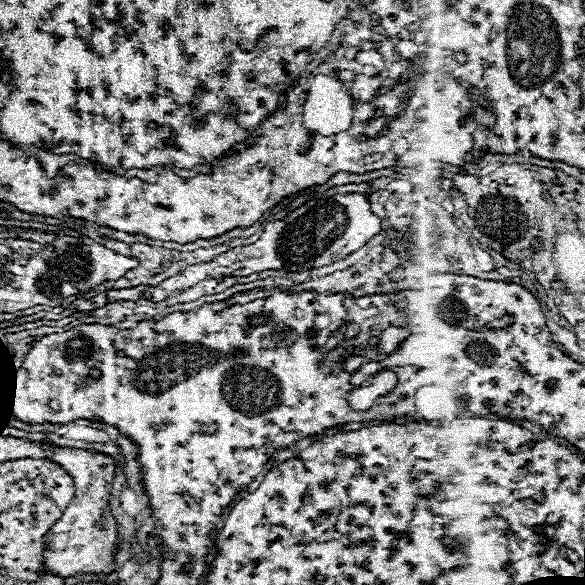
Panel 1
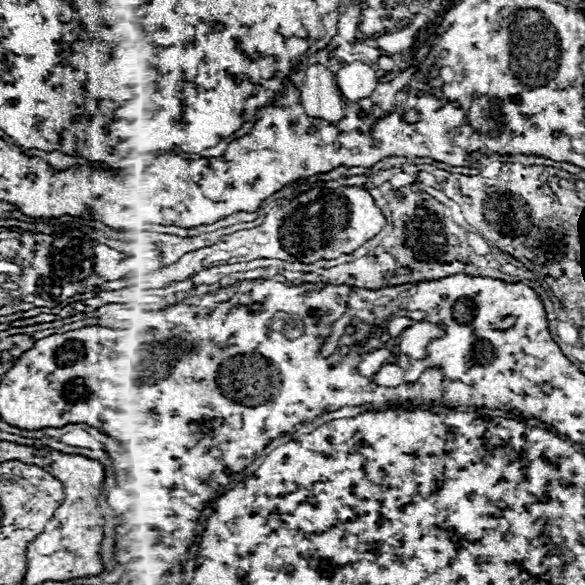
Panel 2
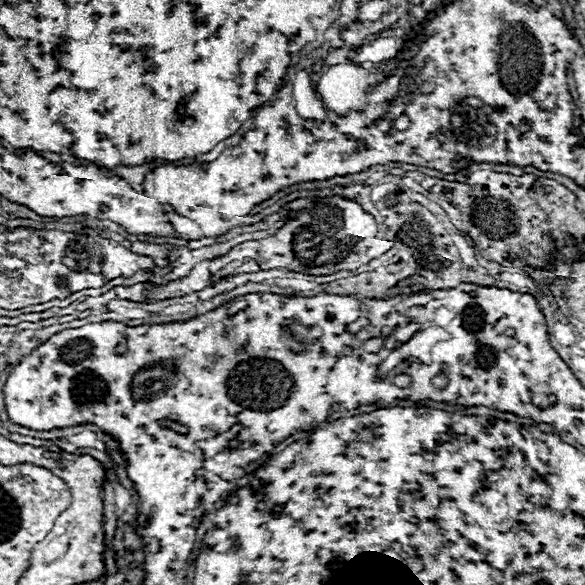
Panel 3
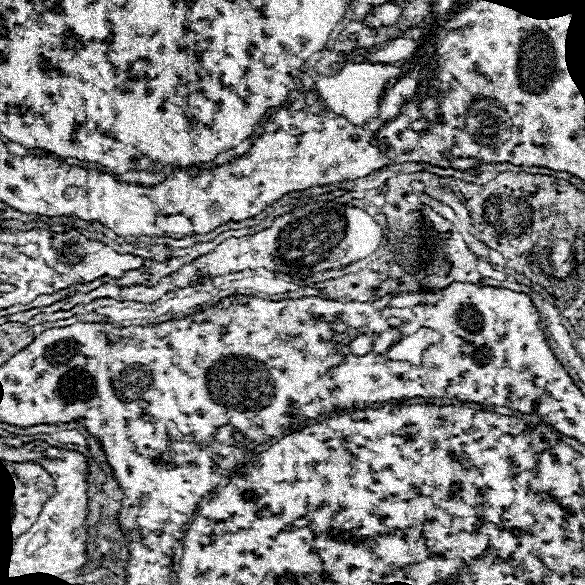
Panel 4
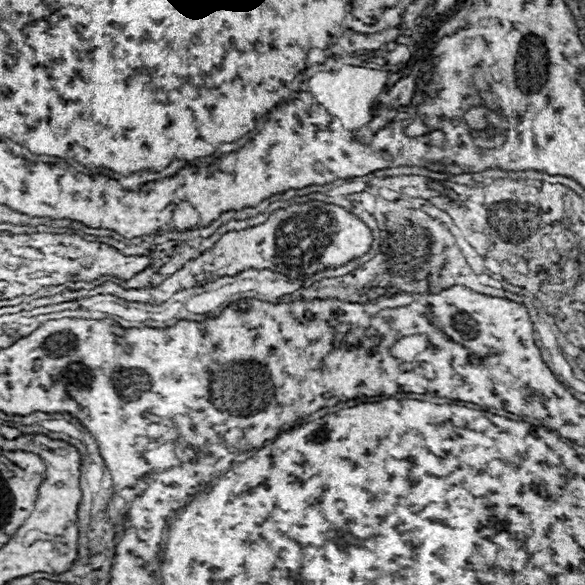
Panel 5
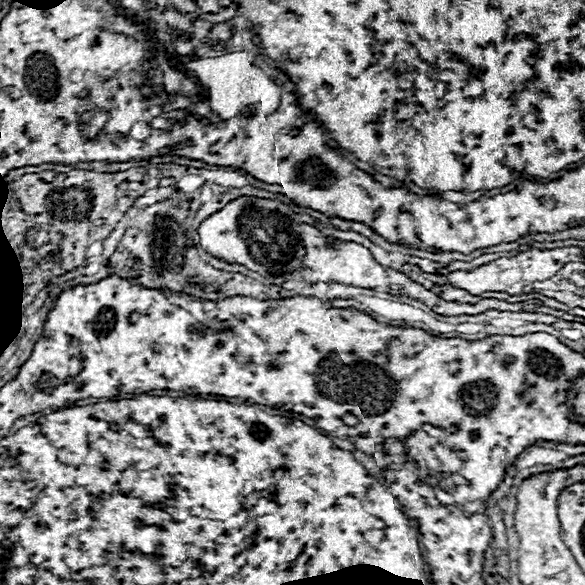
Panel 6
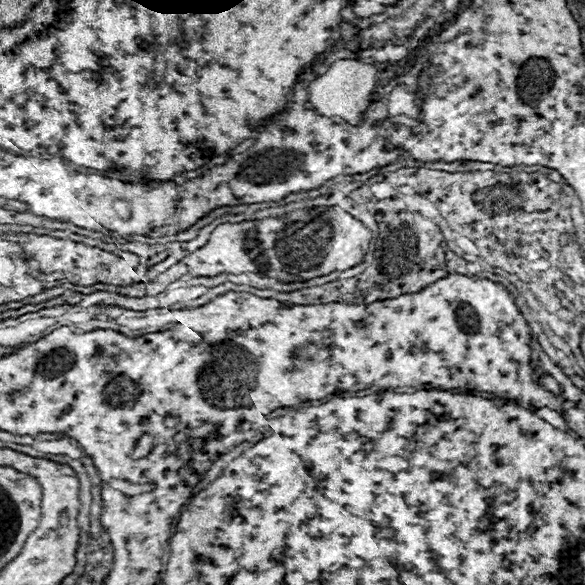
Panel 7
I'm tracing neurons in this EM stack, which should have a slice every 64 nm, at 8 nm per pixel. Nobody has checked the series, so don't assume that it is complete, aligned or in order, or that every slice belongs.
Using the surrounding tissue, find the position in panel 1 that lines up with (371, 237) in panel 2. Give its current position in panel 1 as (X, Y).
(364, 247)

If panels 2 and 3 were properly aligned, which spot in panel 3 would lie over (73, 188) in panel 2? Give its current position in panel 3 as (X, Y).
(86, 185)

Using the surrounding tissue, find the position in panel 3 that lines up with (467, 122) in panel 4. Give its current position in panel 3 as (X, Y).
(453, 123)

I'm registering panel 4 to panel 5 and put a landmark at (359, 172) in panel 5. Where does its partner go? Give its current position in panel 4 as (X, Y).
(365, 171)

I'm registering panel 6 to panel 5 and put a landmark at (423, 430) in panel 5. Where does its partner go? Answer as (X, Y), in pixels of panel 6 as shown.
(154, 428)

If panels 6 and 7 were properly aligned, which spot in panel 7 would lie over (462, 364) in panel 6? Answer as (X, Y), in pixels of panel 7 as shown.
(140, 359)

